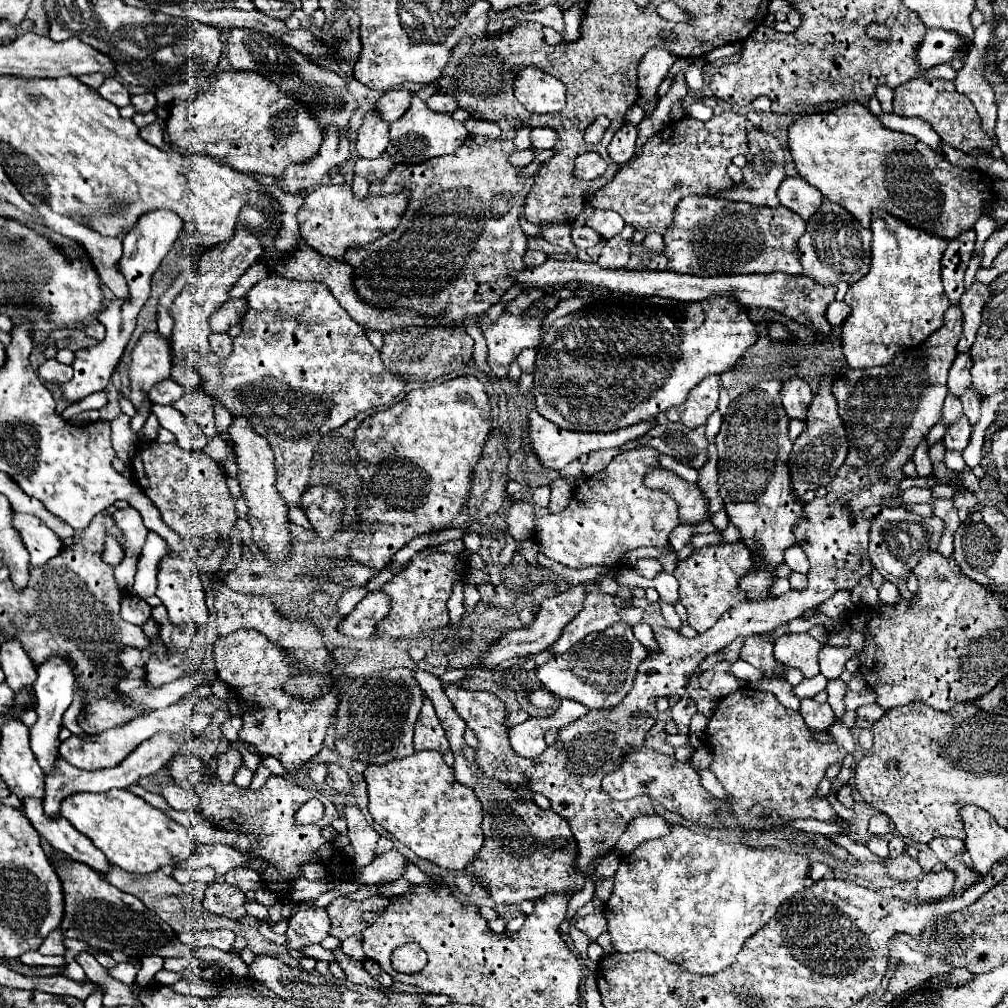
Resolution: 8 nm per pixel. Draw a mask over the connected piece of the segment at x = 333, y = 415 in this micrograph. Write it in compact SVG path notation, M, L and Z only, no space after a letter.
M269 275L253 285L247 293L247 303L249 309L241 321L243 331L233 339L233 353L225 361L219 361L215 353L211 353L205 357L187 355L185 363L197 363L205 381L205 393L215 395L231 411L231 415L247 417L253 429L269 441L275 453L275 487L287 507L295 507L307 487L311 457L319 441L329 431L345 425L357 413L391 403L403 391L405 381L383 367L379 351L371 345L363 327L347 315L323 283Z

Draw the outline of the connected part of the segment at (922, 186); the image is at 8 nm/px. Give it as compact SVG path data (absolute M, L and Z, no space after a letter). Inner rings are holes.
M845 103L831 113L819 115L803 115L789 127L789 149L797 167L797 173L813 187L817 187L825 199L839 203L845 207L863 227L871 225L871 211L881 209L907 225L915 225L915 229L927 231L931 235L939 235L947 241L959 237L963 231L973 229L973 223L987 215L1003 227L1005 221L993 215L995 189L993 179L989 183L989 175L979 169L963 169L951 165L941 153L921 143L913 135L889 131L885 129L875 115L869 113L861 103Z

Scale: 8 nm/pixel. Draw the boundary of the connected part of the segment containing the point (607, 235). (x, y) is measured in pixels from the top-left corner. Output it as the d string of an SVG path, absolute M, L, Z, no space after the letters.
M593 211L585 219L585 225L597 231L601 239L611 239L625 227L621 215L617 215L615 211Z

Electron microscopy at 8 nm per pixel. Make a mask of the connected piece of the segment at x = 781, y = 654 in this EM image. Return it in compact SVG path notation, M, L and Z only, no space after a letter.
M809 633L795 637L781 637L775 641L775 659L787 667L799 669L805 677L813 677L819 673L817 653L821 643L815 641Z

